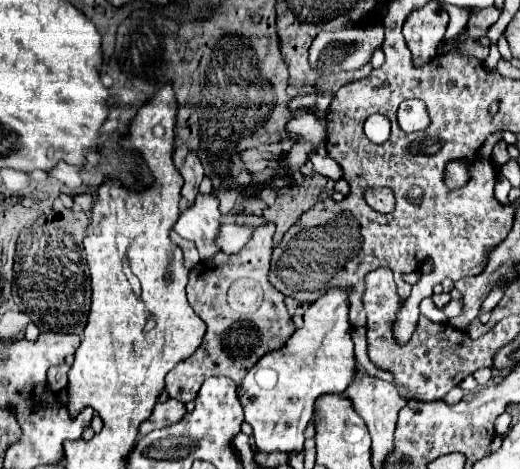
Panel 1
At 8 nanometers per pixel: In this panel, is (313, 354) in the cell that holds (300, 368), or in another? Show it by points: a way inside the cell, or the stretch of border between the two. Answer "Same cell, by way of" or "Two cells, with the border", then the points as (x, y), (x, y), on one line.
Same cell, by way of (307, 361)

